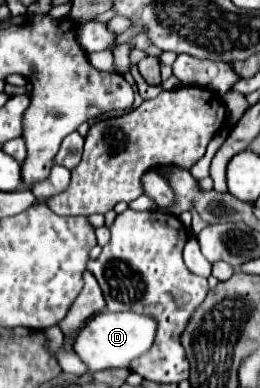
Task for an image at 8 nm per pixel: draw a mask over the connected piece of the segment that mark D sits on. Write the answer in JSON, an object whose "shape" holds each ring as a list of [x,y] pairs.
{"shape":[[[102,311],[94,315],[78,333],[78,339],[74,341],[76,355],[88,365],[88,369],[102,371],[102,369],[118,369],[118,367],[130,367],[132,359],[138,359],[142,353],[150,351],[154,337],[158,331],[156,319],[152,315],[140,315],[134,311],[124,313],[110,313]]]}

